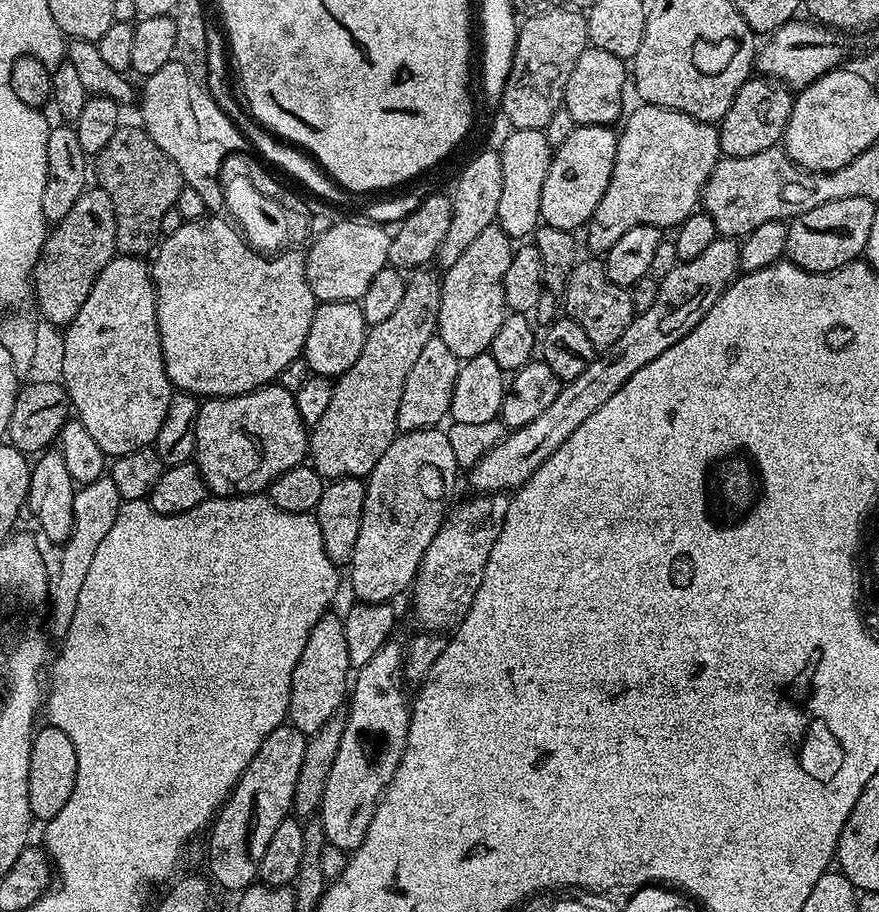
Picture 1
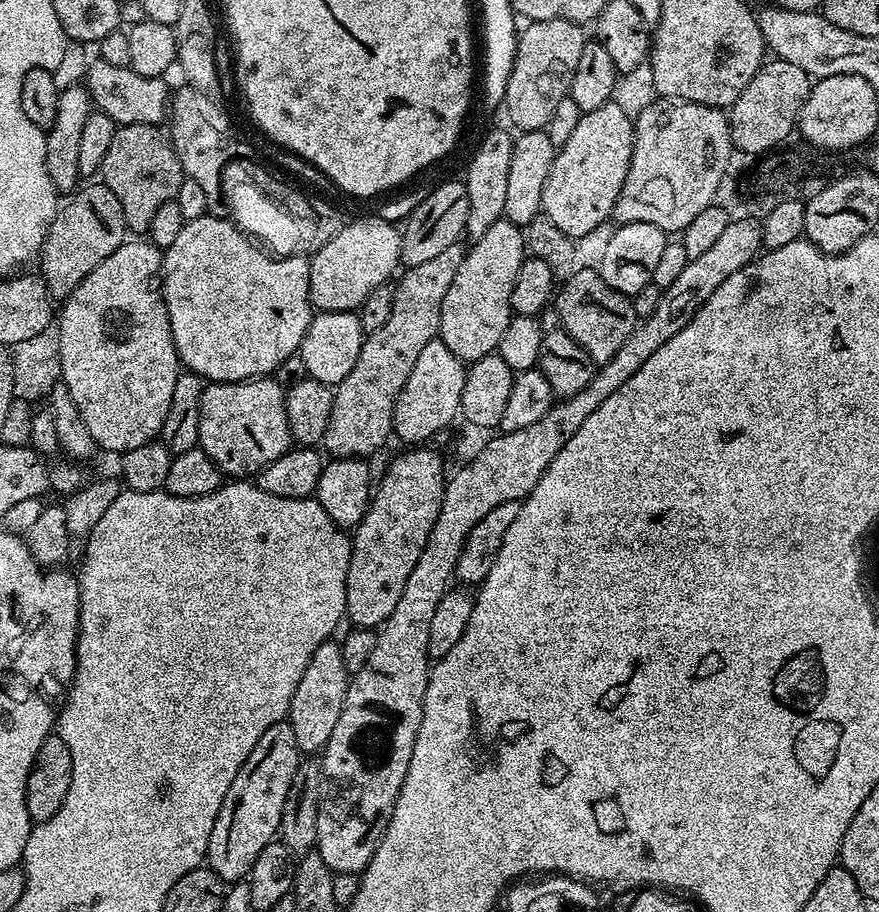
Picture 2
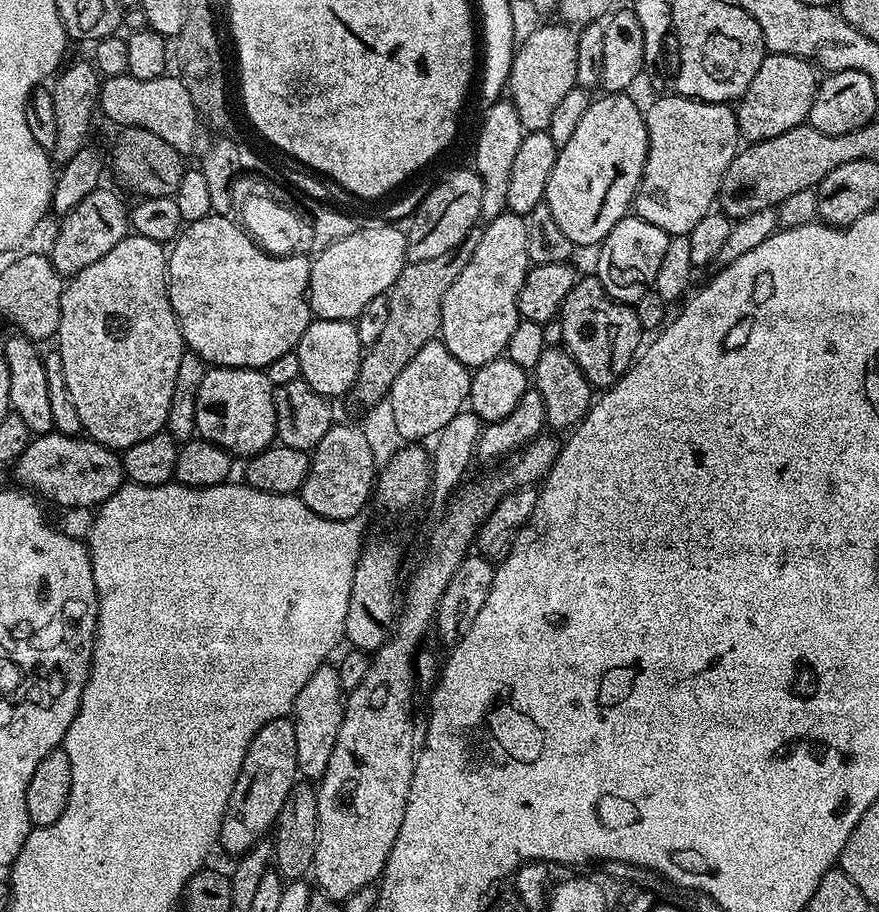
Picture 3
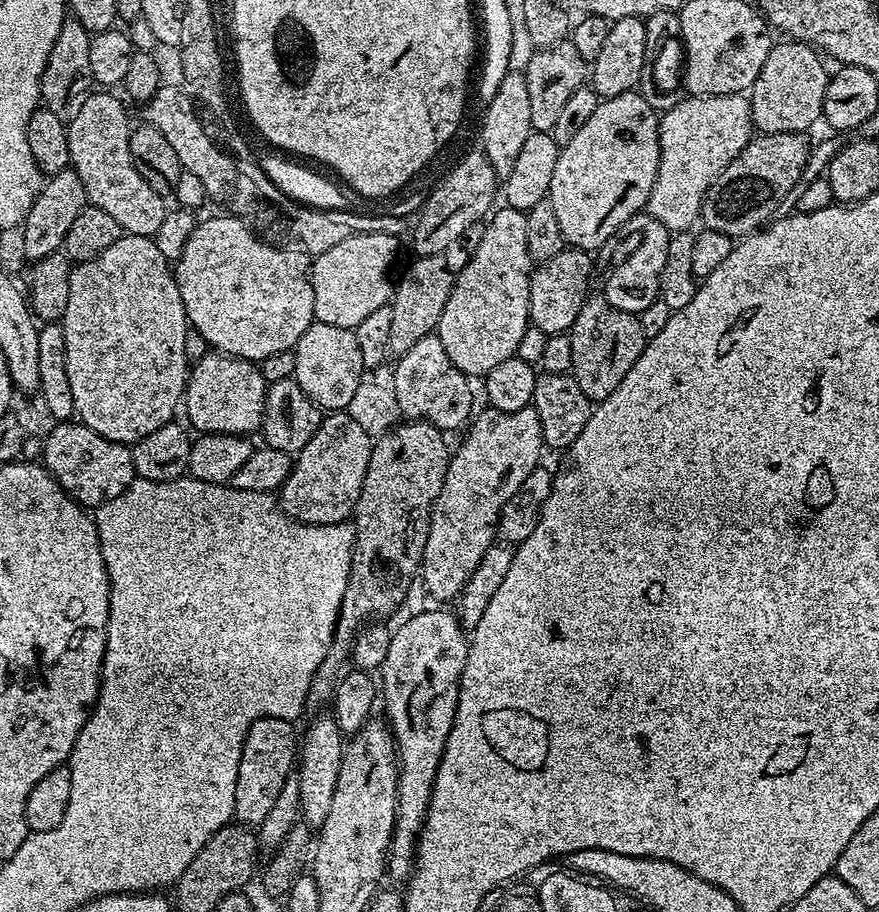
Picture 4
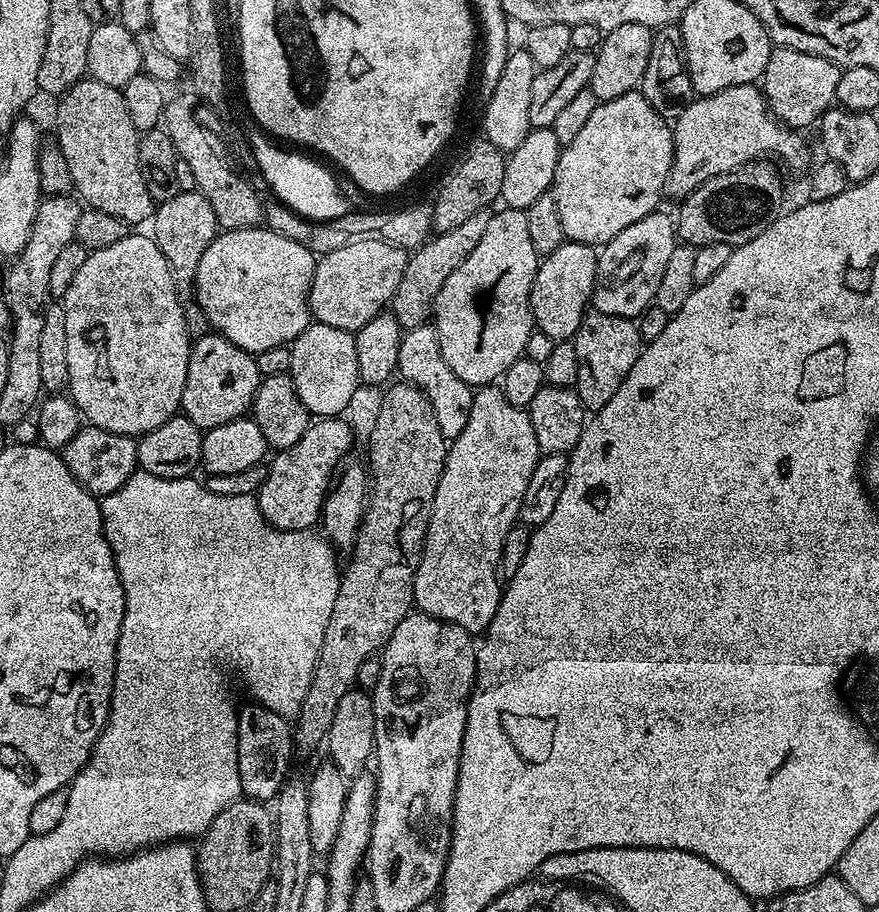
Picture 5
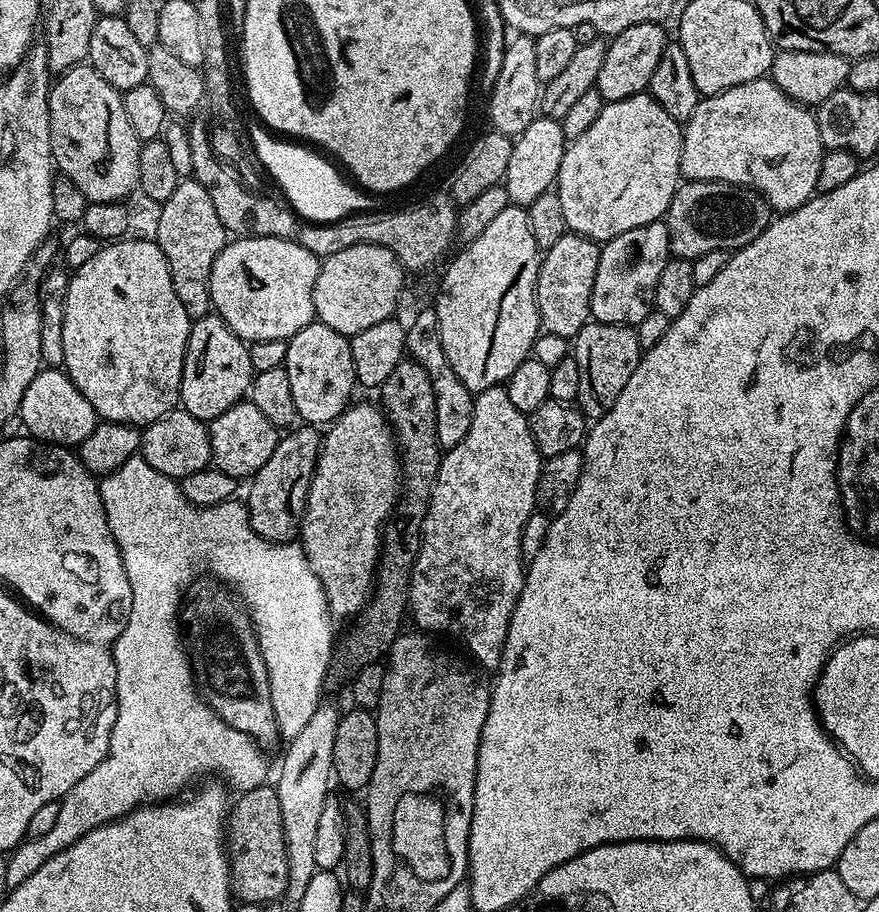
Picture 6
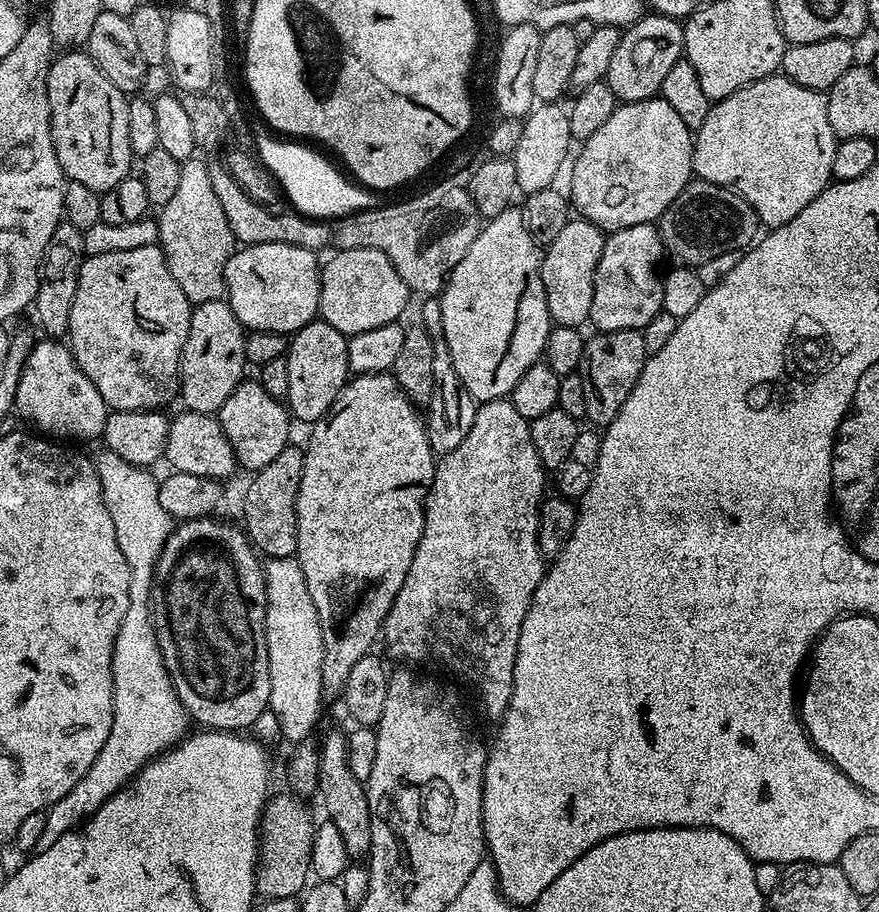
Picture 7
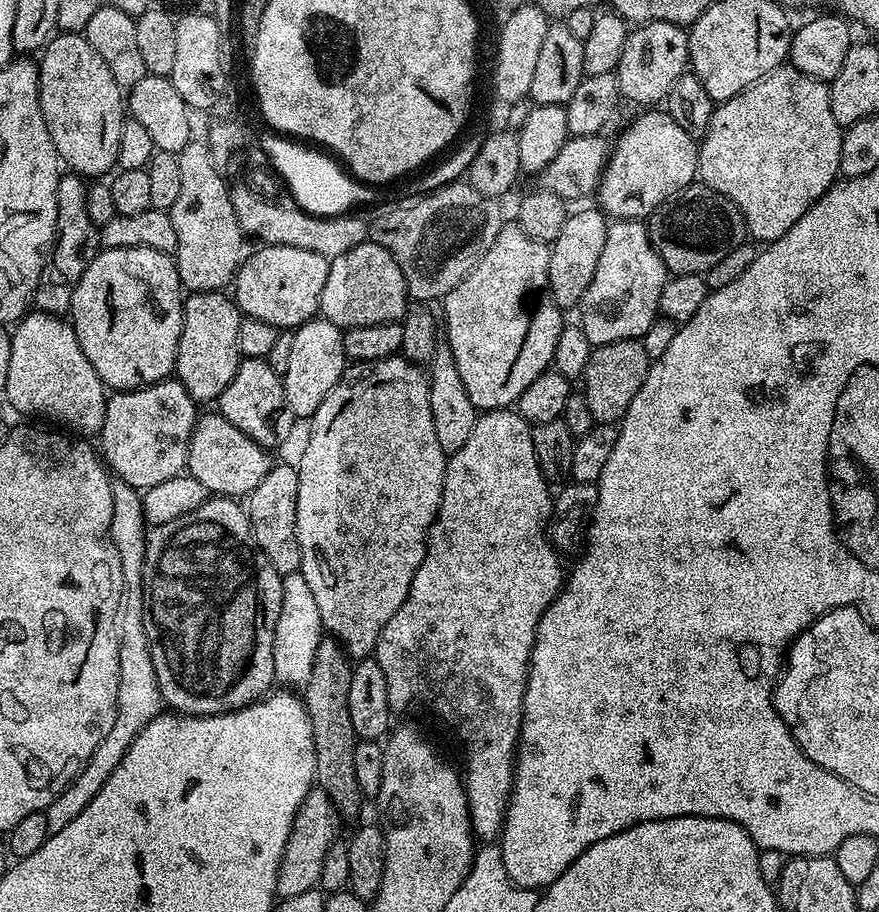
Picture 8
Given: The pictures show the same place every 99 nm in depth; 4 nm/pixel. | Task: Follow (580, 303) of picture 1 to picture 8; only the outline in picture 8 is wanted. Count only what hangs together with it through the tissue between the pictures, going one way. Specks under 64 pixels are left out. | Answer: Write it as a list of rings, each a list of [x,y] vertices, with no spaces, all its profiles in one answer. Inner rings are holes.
[[[623,340],[593,347],[582,377],[582,394],[590,406],[593,421],[616,424],[623,420],[630,402],[634,402],[634,394],[638,394],[638,386],[646,382],[649,363],[640,340]]]

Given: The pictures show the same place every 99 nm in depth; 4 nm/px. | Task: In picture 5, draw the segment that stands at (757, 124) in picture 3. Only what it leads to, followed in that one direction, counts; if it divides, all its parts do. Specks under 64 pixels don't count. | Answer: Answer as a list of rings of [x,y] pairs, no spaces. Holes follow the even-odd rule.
[[[773,47],[762,77],[762,91],[769,112],[781,124],[793,130],[805,130],[804,128],[810,127],[811,124],[813,127],[820,117],[833,107],[841,71],[839,64],[818,54],[793,48]]]

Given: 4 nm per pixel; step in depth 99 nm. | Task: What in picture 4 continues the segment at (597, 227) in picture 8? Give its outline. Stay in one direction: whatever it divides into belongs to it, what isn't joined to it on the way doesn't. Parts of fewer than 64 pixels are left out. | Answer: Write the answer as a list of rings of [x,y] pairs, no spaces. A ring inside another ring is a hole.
[[[565,246],[549,260],[541,260],[532,269],[530,276],[530,298],[528,318],[531,327],[542,330],[547,336],[559,336],[572,331],[578,310],[588,300],[588,283],[594,280],[594,260],[581,248]]]

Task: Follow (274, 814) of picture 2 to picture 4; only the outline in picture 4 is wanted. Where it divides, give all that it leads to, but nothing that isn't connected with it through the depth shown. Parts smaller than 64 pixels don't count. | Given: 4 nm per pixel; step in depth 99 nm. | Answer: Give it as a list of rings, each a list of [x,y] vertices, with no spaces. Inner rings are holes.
[[[262,718],[254,722],[254,726],[250,726],[246,734],[246,742],[242,746],[242,758],[238,762],[238,782],[234,790],[235,819],[239,823],[245,826],[259,826],[266,818],[266,814],[270,814],[286,778],[293,775],[294,765],[298,760],[298,728],[296,732],[296,727],[293,721],[282,718]]]

